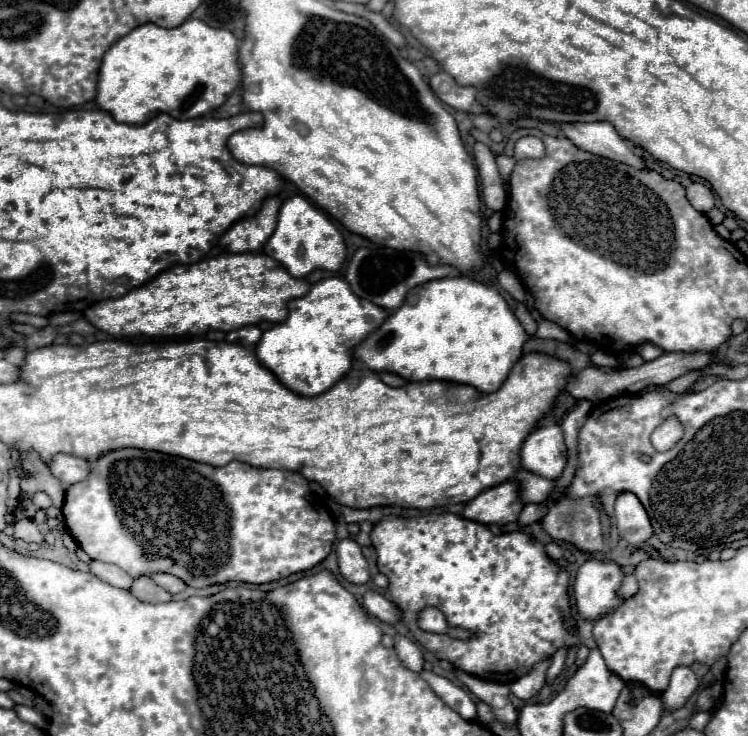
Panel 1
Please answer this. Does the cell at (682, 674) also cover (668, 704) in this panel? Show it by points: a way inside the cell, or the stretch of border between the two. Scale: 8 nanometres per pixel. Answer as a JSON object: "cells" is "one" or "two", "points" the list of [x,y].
{"cells":"one","points":[[676,688]]}

